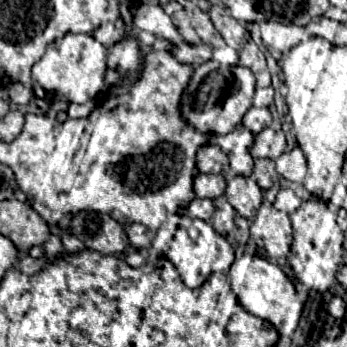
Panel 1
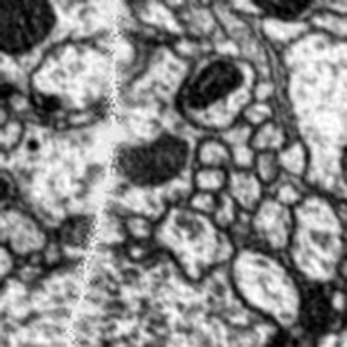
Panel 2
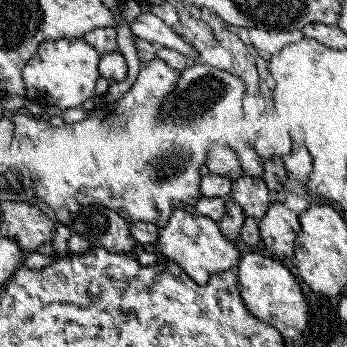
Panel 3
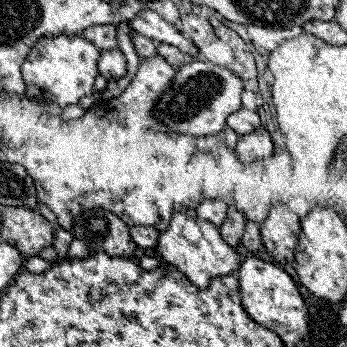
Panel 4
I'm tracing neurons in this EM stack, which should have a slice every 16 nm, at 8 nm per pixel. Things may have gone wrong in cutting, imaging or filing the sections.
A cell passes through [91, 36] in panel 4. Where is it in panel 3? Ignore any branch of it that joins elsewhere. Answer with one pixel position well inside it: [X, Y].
[103, 39]

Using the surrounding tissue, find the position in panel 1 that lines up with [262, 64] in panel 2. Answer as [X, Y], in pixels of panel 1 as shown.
[261, 71]

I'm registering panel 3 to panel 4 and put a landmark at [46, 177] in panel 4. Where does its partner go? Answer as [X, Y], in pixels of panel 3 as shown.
[44, 170]

